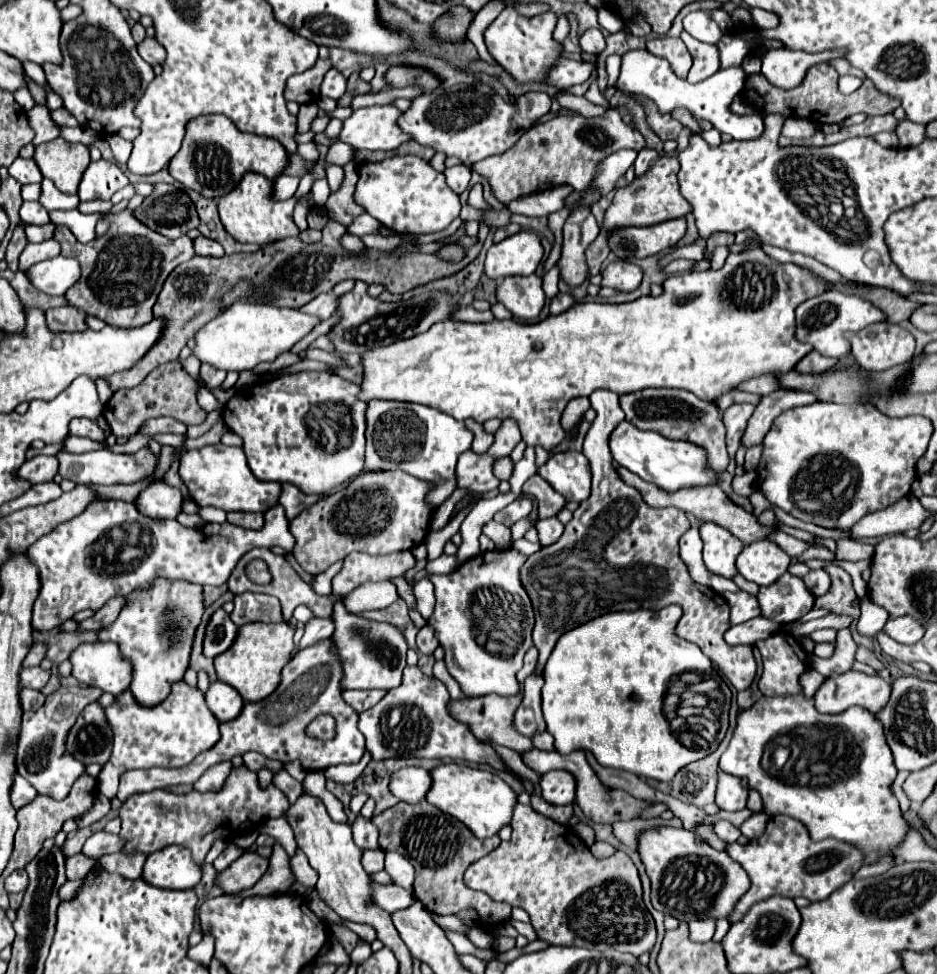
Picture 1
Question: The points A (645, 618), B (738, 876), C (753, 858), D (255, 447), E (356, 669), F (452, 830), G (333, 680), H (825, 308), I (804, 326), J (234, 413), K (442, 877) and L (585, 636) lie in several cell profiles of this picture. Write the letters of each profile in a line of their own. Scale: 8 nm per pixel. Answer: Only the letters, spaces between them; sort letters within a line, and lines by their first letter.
A L
B
C
D J
E
F K
G
H I

